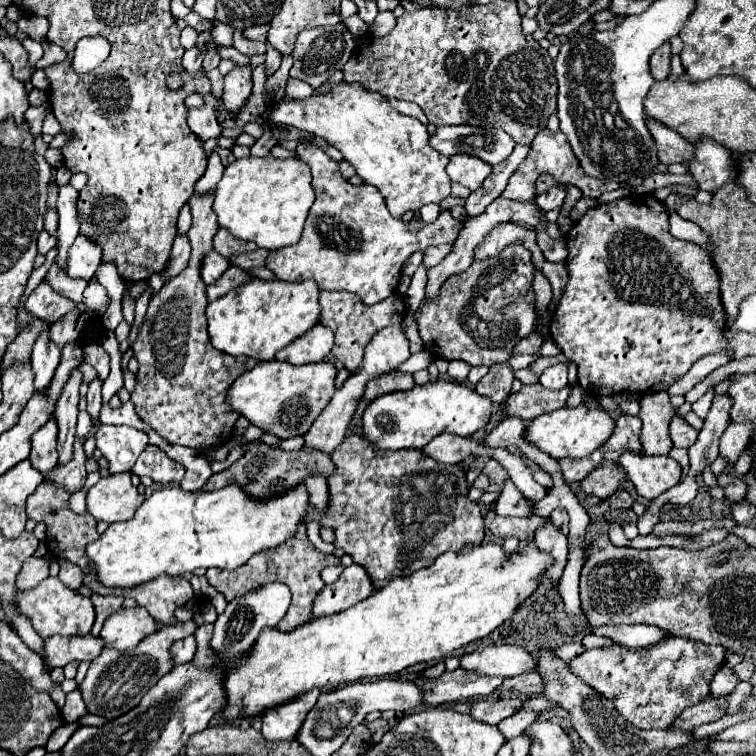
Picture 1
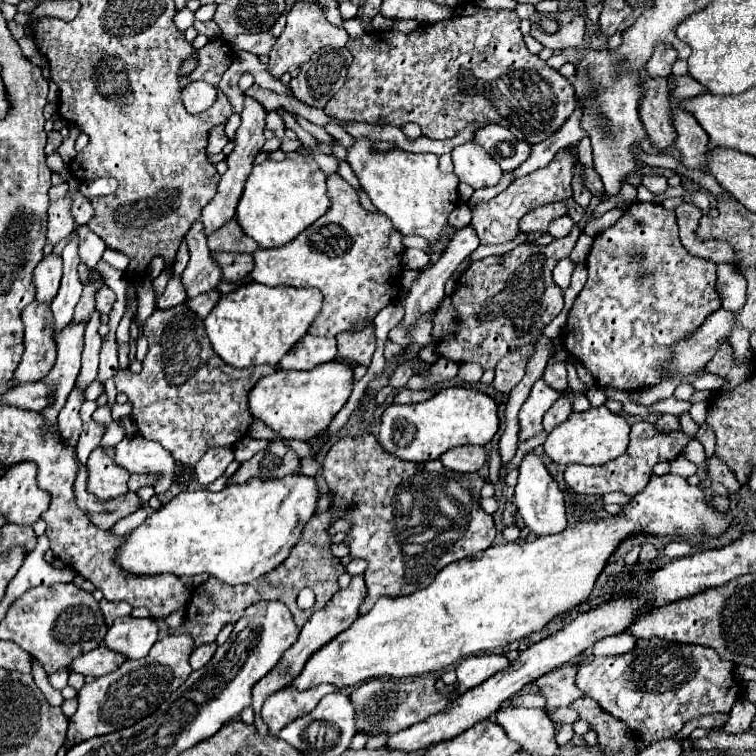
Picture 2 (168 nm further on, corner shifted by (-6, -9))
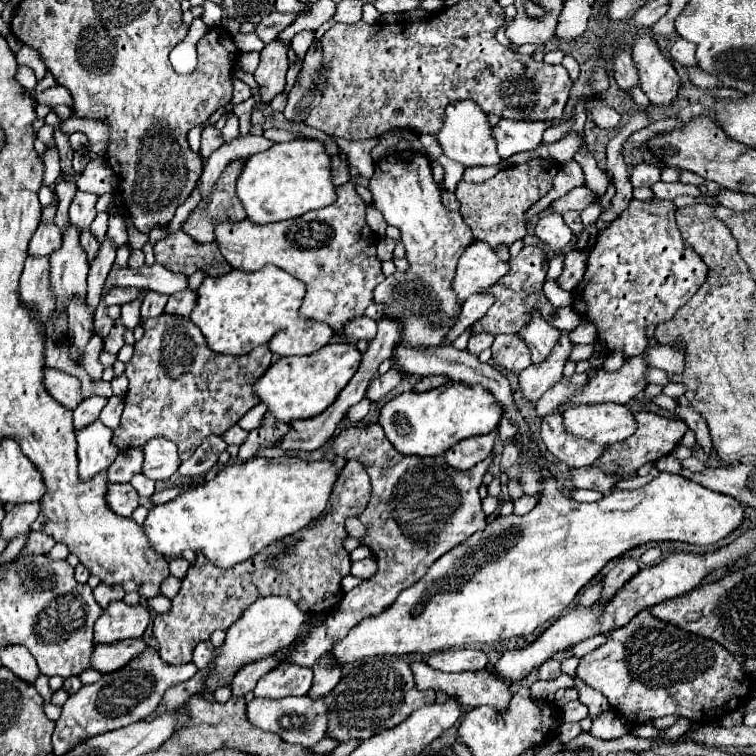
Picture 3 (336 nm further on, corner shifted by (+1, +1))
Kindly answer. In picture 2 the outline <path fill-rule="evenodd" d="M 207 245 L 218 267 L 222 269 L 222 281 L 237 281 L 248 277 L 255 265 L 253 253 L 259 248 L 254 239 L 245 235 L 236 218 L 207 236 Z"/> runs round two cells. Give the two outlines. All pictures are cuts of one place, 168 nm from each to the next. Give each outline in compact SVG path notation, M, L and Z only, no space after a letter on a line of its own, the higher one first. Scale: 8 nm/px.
M236 218L229 220L223 227L207 236L207 245L212 253L250 253L259 248L254 239L245 235Z
M212 253L218 267L222 269L222 281L237 281L248 277L255 265L253 254L250 253Z

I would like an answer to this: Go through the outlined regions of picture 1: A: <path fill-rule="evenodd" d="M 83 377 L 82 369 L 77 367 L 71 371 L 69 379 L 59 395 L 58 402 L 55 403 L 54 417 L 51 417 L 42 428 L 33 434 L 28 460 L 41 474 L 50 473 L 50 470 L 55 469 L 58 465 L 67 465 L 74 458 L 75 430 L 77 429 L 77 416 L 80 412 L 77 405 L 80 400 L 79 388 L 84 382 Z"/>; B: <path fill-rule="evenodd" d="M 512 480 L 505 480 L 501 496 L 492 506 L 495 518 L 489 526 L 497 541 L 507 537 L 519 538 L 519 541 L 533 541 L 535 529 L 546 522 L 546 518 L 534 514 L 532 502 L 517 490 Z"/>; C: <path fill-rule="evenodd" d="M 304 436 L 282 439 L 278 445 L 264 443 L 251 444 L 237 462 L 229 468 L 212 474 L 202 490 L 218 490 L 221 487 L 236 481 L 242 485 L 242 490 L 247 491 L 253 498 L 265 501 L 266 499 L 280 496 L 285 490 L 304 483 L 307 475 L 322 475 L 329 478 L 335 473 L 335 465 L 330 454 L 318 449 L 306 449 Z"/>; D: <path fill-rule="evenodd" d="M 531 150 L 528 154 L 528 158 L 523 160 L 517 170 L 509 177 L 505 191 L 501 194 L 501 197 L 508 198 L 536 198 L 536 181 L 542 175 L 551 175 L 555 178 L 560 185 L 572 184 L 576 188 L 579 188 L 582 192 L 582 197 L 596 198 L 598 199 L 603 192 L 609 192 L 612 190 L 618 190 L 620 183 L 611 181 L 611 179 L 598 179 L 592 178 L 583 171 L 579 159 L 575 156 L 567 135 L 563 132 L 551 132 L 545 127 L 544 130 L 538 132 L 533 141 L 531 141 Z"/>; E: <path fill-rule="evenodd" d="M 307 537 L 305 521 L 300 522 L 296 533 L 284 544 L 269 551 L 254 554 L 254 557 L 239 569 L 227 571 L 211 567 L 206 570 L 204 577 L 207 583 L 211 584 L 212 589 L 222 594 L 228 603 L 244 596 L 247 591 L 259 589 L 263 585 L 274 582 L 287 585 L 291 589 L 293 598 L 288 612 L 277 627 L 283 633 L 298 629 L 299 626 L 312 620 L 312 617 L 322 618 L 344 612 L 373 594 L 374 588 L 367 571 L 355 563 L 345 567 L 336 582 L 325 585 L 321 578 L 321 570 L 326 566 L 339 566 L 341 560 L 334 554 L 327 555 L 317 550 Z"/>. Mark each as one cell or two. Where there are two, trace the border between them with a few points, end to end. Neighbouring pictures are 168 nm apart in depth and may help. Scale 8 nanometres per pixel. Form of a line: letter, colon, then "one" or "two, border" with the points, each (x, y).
A: two, border (54, 416), (57, 426), (56, 451), (58, 464)
B: two, border (533, 514), (527, 516), (497, 515)
C: two, border (277, 447), (286, 450), (304, 448)
D: one
E: two, border (326, 585), (315, 595), (311, 607), (312, 616)

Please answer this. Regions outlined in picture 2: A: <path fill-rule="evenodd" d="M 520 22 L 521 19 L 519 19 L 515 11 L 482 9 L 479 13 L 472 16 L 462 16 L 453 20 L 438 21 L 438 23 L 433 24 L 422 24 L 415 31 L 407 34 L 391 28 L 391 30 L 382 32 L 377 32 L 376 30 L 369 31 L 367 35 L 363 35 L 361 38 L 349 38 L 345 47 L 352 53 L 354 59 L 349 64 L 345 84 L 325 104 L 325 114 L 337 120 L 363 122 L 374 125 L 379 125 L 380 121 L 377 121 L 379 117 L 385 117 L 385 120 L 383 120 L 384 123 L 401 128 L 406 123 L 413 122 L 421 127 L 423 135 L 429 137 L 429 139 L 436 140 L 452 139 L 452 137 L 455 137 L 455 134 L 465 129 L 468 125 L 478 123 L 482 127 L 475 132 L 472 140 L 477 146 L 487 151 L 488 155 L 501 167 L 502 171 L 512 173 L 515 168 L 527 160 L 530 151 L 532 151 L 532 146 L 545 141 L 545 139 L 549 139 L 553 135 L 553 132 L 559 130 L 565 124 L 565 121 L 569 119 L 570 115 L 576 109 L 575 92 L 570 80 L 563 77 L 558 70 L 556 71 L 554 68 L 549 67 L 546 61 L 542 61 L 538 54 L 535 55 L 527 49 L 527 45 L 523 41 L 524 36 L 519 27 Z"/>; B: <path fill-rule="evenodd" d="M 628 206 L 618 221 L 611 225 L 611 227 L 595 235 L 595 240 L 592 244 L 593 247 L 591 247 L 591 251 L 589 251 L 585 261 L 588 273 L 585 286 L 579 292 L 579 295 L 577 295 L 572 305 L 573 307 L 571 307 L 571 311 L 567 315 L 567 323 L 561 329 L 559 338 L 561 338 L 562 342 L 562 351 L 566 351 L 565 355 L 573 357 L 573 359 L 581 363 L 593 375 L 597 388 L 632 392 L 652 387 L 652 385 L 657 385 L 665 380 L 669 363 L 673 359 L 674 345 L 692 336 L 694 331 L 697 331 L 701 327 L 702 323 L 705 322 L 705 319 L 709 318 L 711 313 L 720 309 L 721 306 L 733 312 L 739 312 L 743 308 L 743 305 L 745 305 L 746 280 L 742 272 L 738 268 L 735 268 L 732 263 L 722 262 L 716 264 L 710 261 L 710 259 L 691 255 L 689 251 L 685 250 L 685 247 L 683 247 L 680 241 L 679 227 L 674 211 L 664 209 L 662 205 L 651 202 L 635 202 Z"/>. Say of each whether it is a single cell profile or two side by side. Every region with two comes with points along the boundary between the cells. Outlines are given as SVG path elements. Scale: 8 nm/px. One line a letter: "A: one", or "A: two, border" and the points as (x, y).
A: two, border (482, 126), (491, 122), (501, 124), (519, 139), (526, 140), (532, 145)
B: two, border (716, 264), (715, 287), (722, 305)

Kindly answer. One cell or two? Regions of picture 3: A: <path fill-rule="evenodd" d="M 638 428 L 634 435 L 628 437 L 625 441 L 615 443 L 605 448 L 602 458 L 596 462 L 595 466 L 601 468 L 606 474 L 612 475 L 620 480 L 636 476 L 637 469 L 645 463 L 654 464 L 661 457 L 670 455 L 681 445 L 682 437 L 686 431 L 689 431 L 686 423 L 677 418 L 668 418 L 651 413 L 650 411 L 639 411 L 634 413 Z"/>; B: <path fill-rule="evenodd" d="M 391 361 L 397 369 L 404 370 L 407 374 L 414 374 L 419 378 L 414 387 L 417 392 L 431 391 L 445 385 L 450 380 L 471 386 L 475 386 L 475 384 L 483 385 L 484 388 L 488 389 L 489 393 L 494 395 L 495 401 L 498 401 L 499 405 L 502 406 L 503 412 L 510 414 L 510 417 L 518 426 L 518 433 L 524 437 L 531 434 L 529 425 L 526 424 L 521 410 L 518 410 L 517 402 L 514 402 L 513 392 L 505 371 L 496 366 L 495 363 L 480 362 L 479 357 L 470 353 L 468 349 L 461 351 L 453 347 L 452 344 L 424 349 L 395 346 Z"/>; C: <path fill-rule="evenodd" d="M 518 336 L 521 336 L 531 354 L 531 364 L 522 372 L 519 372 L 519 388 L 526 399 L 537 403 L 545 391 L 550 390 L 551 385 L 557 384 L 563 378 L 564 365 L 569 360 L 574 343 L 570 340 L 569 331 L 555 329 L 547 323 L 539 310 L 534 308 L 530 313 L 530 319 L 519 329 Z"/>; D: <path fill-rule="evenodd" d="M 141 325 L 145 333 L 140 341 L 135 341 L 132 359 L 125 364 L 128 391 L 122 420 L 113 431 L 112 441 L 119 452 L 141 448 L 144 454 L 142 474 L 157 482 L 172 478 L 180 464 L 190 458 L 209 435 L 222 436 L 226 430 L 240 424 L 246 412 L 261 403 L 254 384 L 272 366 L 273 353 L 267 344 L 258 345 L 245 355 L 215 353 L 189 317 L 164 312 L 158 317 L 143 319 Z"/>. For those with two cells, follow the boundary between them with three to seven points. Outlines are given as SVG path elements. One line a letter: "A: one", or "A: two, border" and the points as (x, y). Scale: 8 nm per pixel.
A: one
B: two, border (419, 378), (428, 374), (443, 374), (450, 379)
C: two, border (561, 331), (548, 355), (537, 363), (531, 363)
D: two, border (141, 448), (151, 438), (167, 438), (176, 446), (182, 461)

